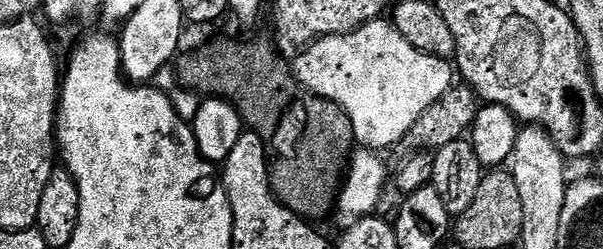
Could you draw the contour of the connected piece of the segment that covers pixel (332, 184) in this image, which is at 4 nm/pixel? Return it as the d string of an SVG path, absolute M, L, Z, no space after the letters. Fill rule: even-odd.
M272 38L259 39L257 41L243 43L241 45L237 43L228 43L225 39L219 39L201 52L195 49L185 55L184 53L178 54L175 59L175 68L177 67L177 79L181 82L179 84L182 88L199 89L197 87L202 87L203 90L209 91L205 93L208 93L210 96L219 99L227 99L234 107L236 107L237 112L239 112L242 117L244 126L248 128L248 130L255 132L256 135L259 135L262 141L265 142L266 148L269 150L269 186L273 189L274 199L278 199L282 205L287 208L287 210L298 215L300 219L306 221L317 221L313 219L321 219L329 210L331 212L334 210L335 204L339 198L339 188L343 183L343 172L346 170L347 164L355 150L353 126L349 120L349 114L345 112L338 103L333 103L329 99L324 99L321 95L314 95L312 91L302 87L299 80L297 80L290 60L288 63L284 58L288 59Z

